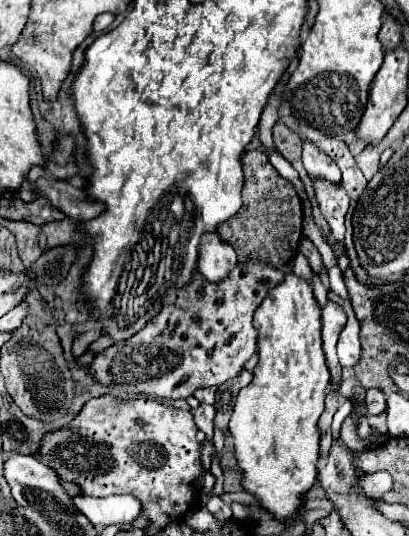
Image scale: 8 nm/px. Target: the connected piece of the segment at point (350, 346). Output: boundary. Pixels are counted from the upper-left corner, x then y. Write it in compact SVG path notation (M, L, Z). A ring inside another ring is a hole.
M333 291L328 293L328 299L338 303L346 311L347 324L344 331L340 333L340 339L338 339L338 359L340 359L342 367L354 367L358 357L360 357L360 339L358 339L360 325L358 325L358 319L356 319L349 301L342 299Z

